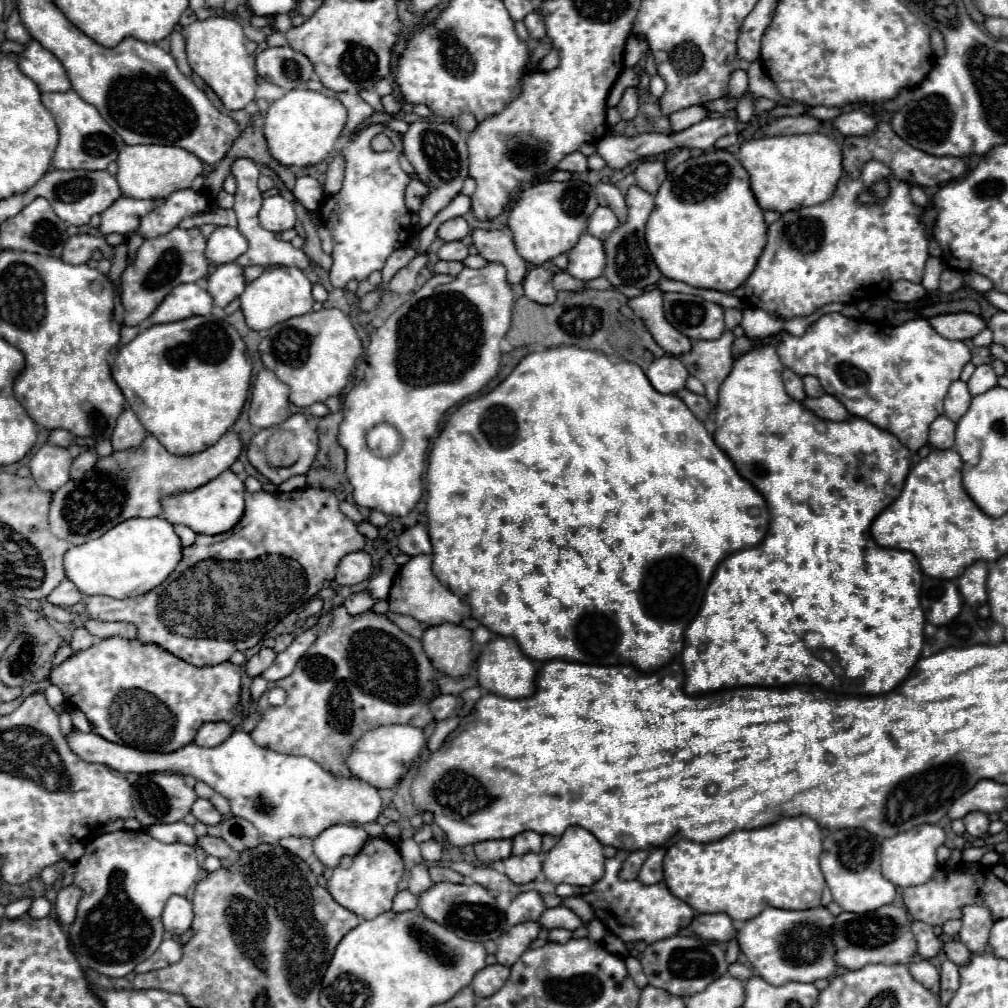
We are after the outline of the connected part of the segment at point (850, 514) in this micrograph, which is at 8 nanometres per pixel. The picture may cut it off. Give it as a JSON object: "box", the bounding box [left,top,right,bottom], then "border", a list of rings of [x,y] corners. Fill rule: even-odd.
{"box":[680,338,926,694],"border":[[[764,338],[756,340],[756,346],[752,352],[740,356],[734,360],[732,372],[720,386],[720,398],[716,406],[716,432],[714,440],[716,444],[728,454],[728,458],[734,462],[738,474],[748,480],[766,500],[768,514],[770,514],[770,528],[764,536],[764,542],[752,548],[738,550],[730,556],[726,556],[718,566],[716,572],[706,588],[704,604],[696,616],[696,620],[686,628],[684,632],[684,648],[680,652],[686,682],[684,690],[688,694],[708,694],[716,690],[728,690],[728,688],[740,688],[740,686],[788,686],[788,684],[810,684],[824,690],[834,690],[842,694],[884,694],[892,692],[900,680],[906,680],[912,666],[920,658],[922,644],[924,644],[924,624],[926,616],[920,608],[918,598],[918,586],[922,584],[922,570],[916,562],[916,556],[908,550],[890,550],[884,546],[878,546],[870,538],[870,522],[888,506],[896,496],[900,494],[904,480],[910,470],[910,450],[900,444],[896,436],[892,436],[886,430],[880,430],[878,426],[870,424],[864,418],[850,418],[846,422],[830,422],[818,418],[812,410],[804,408],[800,402],[792,400],[782,384],[782,362],[776,354],[776,340]]]}

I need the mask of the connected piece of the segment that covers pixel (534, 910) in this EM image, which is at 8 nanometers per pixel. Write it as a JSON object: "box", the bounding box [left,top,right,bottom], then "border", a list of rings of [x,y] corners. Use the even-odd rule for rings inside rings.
{"box":[506,890,546,926],"border":[[[534,890],[522,892],[512,900],[512,904],[506,910],[508,924],[514,926],[514,924],[528,922],[528,920],[538,920],[540,914],[544,912],[544,908],[546,908],[544,900],[538,892],[534,892]]]}

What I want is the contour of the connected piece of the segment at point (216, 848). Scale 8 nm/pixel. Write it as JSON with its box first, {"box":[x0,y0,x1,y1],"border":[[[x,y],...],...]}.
{"box":[198,836,236,860],"border":[[[204,836],[198,840],[200,846],[206,850],[206,854],[212,854],[216,858],[230,858],[234,860],[236,854],[232,852],[232,848],[228,848],[228,844],[224,844],[224,840],[214,838],[214,836]]]}

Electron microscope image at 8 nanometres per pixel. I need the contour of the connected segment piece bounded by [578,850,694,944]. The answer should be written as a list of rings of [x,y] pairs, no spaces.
[[[618,850],[616,856],[606,860],[606,872],[604,876],[590,888],[578,888],[578,898],[586,900],[596,918],[612,932],[614,936],[620,936],[624,942],[636,942],[642,940],[646,944],[652,944],[656,940],[664,940],[668,936],[676,936],[682,928],[686,928],[692,918],[694,910],[680,898],[676,898],[664,882],[646,886],[640,884],[638,878],[634,880],[622,880],[620,868],[624,860],[628,858],[628,852]]]

